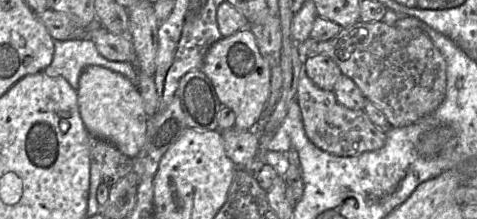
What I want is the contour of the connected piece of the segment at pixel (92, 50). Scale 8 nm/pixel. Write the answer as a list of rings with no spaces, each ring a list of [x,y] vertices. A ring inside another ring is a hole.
[[[89,38],[55,41],[53,60],[43,72],[50,77],[62,76],[77,90],[81,73],[88,66],[101,66],[120,73],[138,88],[139,76],[136,66],[106,59]]]

